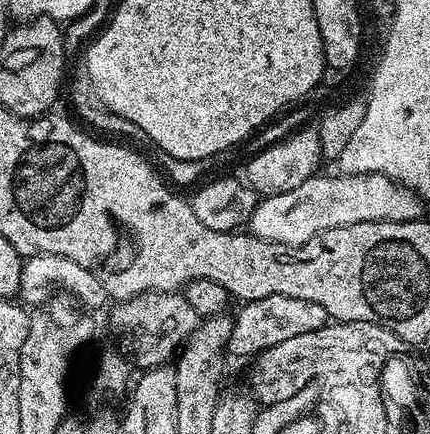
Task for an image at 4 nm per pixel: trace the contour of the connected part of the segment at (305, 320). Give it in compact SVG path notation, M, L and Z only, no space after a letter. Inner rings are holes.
M275 295L274 297L262 297L250 299L243 304L244 307L232 319L232 332L227 350L236 355L249 355L255 357L260 352L272 345L281 344L290 337L301 336L302 333L311 333L315 330L327 327L330 316L322 305L314 301L302 301L302 297L286 297Z

